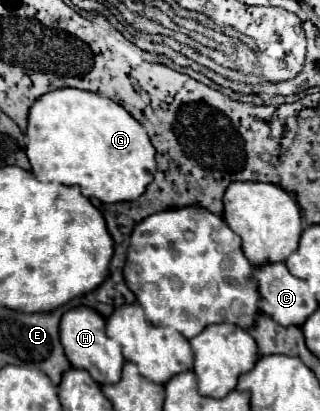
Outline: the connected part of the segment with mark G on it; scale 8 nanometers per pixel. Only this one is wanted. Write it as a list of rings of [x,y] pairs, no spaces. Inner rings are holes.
[[[62,89],[42,95],[28,115],[28,147],[26,155],[32,163],[32,173],[40,181],[54,181],[62,185],[80,187],[82,195],[100,199],[102,203],[120,203],[138,199],[146,187],[152,183],[156,173],[154,147],[144,131],[144,127],[118,103],[106,99],[98,93],[80,89]]]

